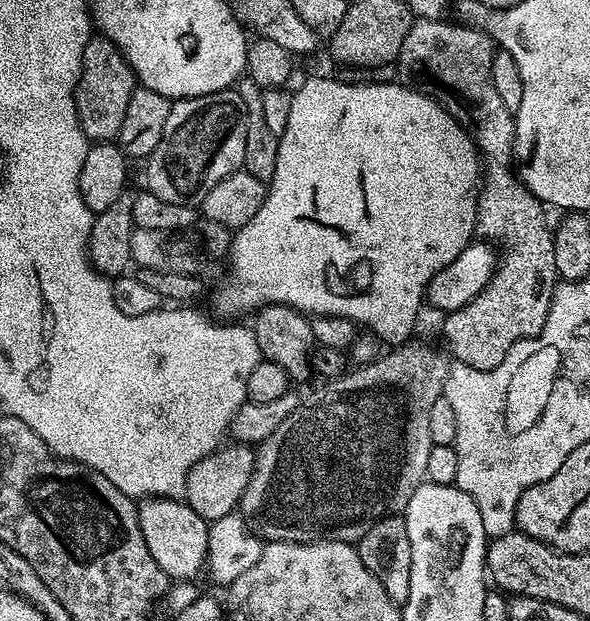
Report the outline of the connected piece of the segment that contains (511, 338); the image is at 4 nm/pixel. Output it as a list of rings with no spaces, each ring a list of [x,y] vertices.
[[[413,19],[410,26],[410,34],[406,34],[406,38],[402,42],[402,50],[398,54],[398,58],[394,61],[399,75],[403,77],[409,85],[414,89],[419,89],[425,95],[430,96],[433,100],[449,112],[458,123],[462,125],[471,140],[474,141],[476,147],[482,157],[482,183],[478,188],[476,197],[476,230],[475,235],[484,242],[495,242],[497,245],[504,244],[505,252],[499,257],[496,273],[490,278],[490,282],[479,292],[470,302],[466,302],[466,306],[462,306],[458,310],[447,313],[443,317],[444,320],[444,340],[448,343],[448,348],[452,351],[451,359],[453,361],[470,366],[474,370],[490,370],[494,366],[498,366],[498,362],[502,362],[502,358],[506,358],[506,354],[510,354],[510,346],[517,344],[519,340],[526,340],[529,336],[537,336],[542,330],[542,326],[546,322],[546,318],[550,314],[550,302],[552,296],[556,293],[558,277],[556,275],[556,267],[554,266],[554,242],[552,241],[553,229],[548,228],[548,216],[545,205],[541,204],[540,199],[526,187],[514,171],[514,149],[516,147],[516,117],[510,110],[506,110],[506,105],[502,103],[502,98],[498,95],[498,90],[494,90],[494,78],[490,74],[490,66],[494,55],[494,41],[483,27],[467,28],[464,24],[447,24],[447,19],[438,20],[422,20]]]

